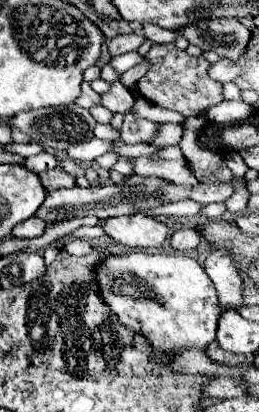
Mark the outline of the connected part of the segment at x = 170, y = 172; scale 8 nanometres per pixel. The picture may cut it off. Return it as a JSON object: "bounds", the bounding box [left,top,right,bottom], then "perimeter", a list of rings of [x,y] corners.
{"bounds":[133,146,197,186],"perimeter":[[[179,146],[163,148],[153,156],[133,158],[133,168],[139,176],[161,176],[165,180],[185,186],[197,184],[197,178],[193,176],[193,168],[185,160]]]}

